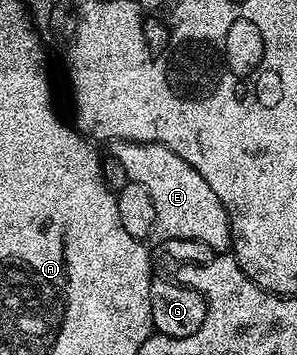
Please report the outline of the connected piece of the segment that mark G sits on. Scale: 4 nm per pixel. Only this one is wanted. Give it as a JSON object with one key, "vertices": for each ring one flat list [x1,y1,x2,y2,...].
{"vertices":[[166,239,157,246,158,249,153,253,150,287,150,312,153,313,154,330,160,335,171,336,174,339,192,336,204,324,207,300,202,292,175,280,173,272,184,265,203,266,212,259,215,251,203,242,185,239]]}

